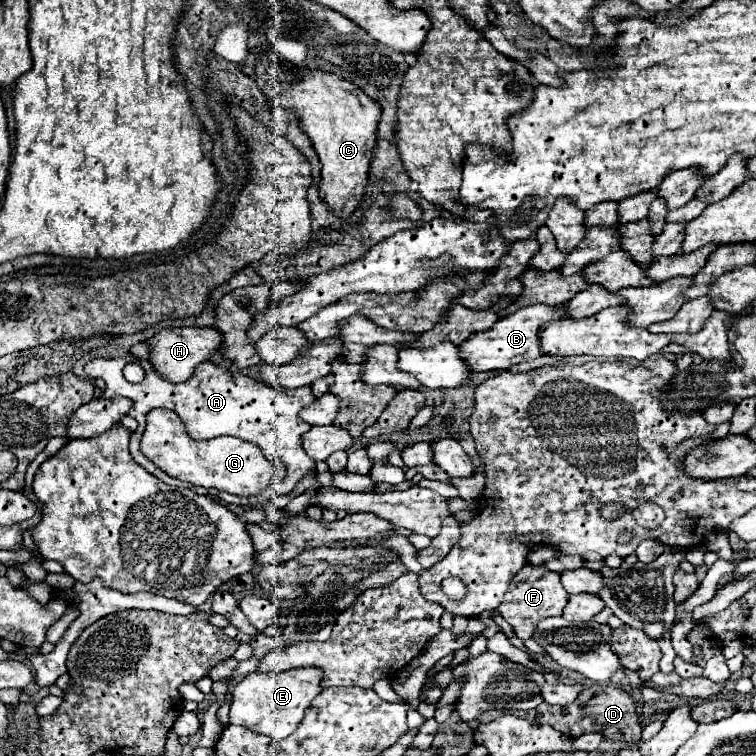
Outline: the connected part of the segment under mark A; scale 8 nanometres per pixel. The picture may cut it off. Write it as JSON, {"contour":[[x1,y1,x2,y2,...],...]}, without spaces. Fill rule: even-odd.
{"contour":[[132,354,124,356,124,358,114,358,114,360,92,360,86,364,84,368,86,376,90,380,94,378,102,378,106,382,104,388,104,398,116,398,116,396,126,396,134,400,134,408,130,410,130,416,138,420,138,430,132,434,130,438,130,454,132,458,144,466,150,474,154,474,156,478,164,480,166,484,172,486,184,486,182,480,176,480,168,474,164,474,160,468,152,466,152,460,148,460,142,452,140,452,140,438,144,432,144,416,146,412,150,412,152,408,172,408,186,424,186,432,190,438,196,440,206,440,206,438,216,438,216,436,236,436,242,438,246,442,258,444,262,448,262,452,270,458,270,460,284,460,288,474,282,482,282,494,272,494,270,502,280,508,285,508,291,497,288,494,306,474,314,472,314,460,310,456,306,456,304,448,302,448,302,434,308,432,312,426,306,424,304,420,300,420,298,412,306,406,310,406,316,398,310,392,310,386,304,388,272,388,272,384,264,384,254,380,252,376,246,376,242,372,226,372,220,366,212,364,212,362,202,362,200,368,196,368,196,372,192,374,192,378,188,382,182,384,172,384,168,380,164,380,164,376,160,376,160,372,156,372,156,368,152,368,150,360,136,360],[128,362,138,362,146,376,140,384,132,384,122,376,122,370]]}

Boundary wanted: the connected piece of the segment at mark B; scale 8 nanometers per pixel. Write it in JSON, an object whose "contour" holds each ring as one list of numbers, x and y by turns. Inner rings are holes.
{"contour":[[534,304,528,308,520,308,514,314,504,316,498,320,490,330,478,332,476,336,470,336,462,346,460,346,460,356,470,364,474,372,486,372,486,370,508,370,514,364,526,362,526,360,536,360,544,356,540,352,540,328,546,322,554,320,564,320,568,318,568,306,566,304]]}

